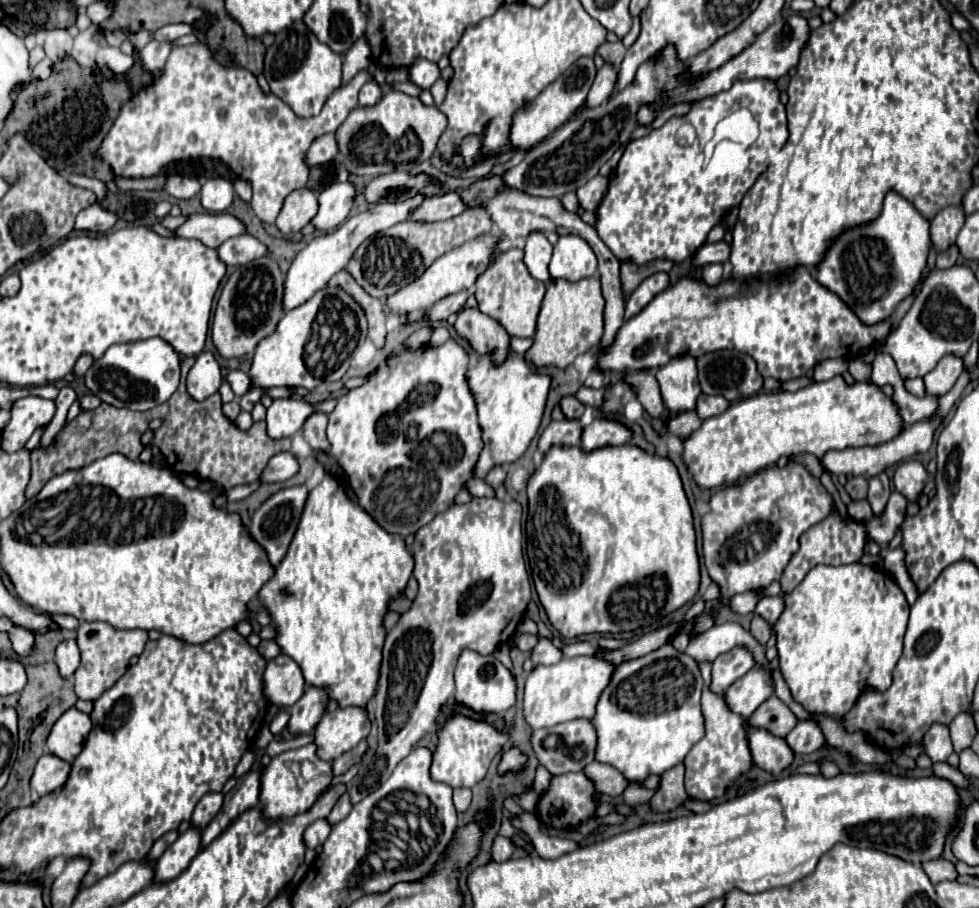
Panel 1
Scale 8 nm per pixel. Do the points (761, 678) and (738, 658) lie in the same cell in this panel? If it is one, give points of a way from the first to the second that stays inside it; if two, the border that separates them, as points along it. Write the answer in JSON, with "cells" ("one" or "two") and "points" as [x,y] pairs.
{"cells":"two","points":[[723,695],[723,693],[734,682],[736,682],[736,680],[738,680],[738,678],[742,678],[744,674],[747,674],[752,668],[755,667]]}

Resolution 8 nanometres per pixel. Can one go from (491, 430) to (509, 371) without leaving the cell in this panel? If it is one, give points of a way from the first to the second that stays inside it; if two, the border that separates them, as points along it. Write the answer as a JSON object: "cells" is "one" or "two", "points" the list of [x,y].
{"cells":"one","points":[[500,430],[507,382]]}

